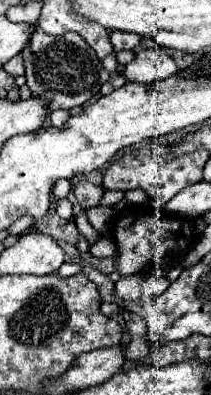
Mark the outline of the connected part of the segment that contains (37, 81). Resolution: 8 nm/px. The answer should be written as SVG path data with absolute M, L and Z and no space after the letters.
M34 25L32 37L20 55L24 57L24 75L28 89L32 91L32 95L44 97L44 101L48 101L50 111L84 105L92 95L100 91L102 83L106 83L112 75L102 67L102 61L96 57L94 49L88 47L86 41L76 33L52 37L40 31L38 25Z

